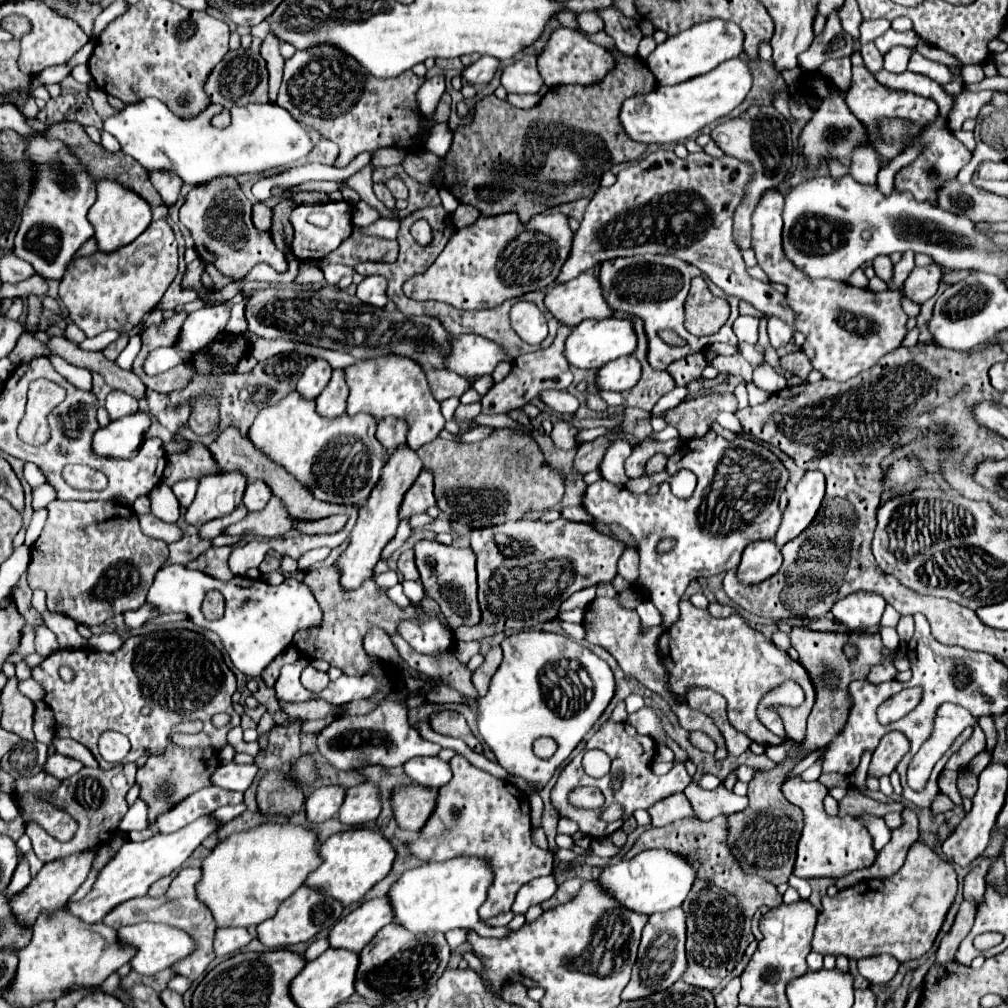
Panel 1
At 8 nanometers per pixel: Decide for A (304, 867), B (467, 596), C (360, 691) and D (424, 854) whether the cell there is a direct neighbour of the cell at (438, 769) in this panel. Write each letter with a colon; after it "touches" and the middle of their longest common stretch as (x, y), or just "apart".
A: apart
B: apart
C: apart
D: touches (451, 776)

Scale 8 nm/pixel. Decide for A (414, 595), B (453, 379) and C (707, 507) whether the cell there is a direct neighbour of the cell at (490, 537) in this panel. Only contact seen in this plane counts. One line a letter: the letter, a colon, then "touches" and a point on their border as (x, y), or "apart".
A: apart
B: apart
C: touches (602, 534)

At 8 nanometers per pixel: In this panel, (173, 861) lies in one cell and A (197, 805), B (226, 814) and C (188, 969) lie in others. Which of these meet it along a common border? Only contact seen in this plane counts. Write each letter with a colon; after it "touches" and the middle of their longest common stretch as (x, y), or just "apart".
A: touches (182, 827)
B: touches (213, 820)
C: touches (122, 903)

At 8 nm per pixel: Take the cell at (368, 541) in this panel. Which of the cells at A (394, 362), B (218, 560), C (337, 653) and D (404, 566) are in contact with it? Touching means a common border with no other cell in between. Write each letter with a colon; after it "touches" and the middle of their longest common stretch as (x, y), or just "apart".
A: touches (411, 446)
B: apart
C: touches (341, 586)
D: apart

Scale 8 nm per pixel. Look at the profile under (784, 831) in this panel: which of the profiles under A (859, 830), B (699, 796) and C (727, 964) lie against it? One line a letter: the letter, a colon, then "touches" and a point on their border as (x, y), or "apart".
A: touches (803, 822)
B: touches (742, 809)
C: touches (738, 861)

